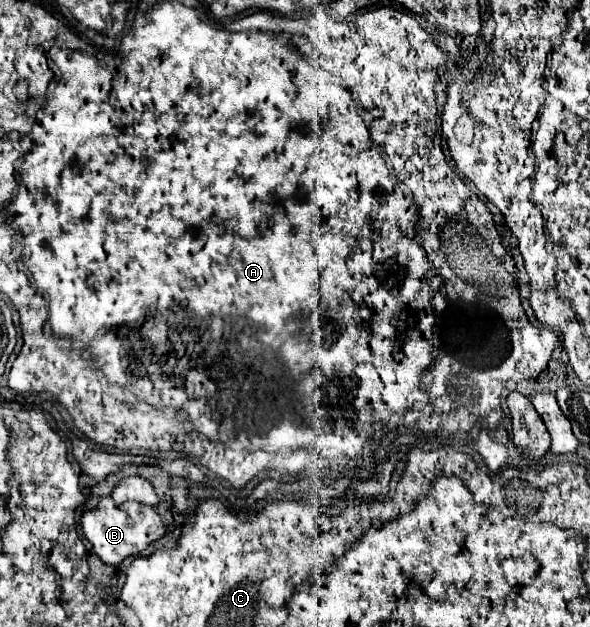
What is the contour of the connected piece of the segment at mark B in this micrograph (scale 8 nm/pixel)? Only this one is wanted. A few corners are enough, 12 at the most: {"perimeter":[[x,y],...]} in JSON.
{"perimeter":[[101,497],[81,519],[107,565],[165,535],[155,509]]}

